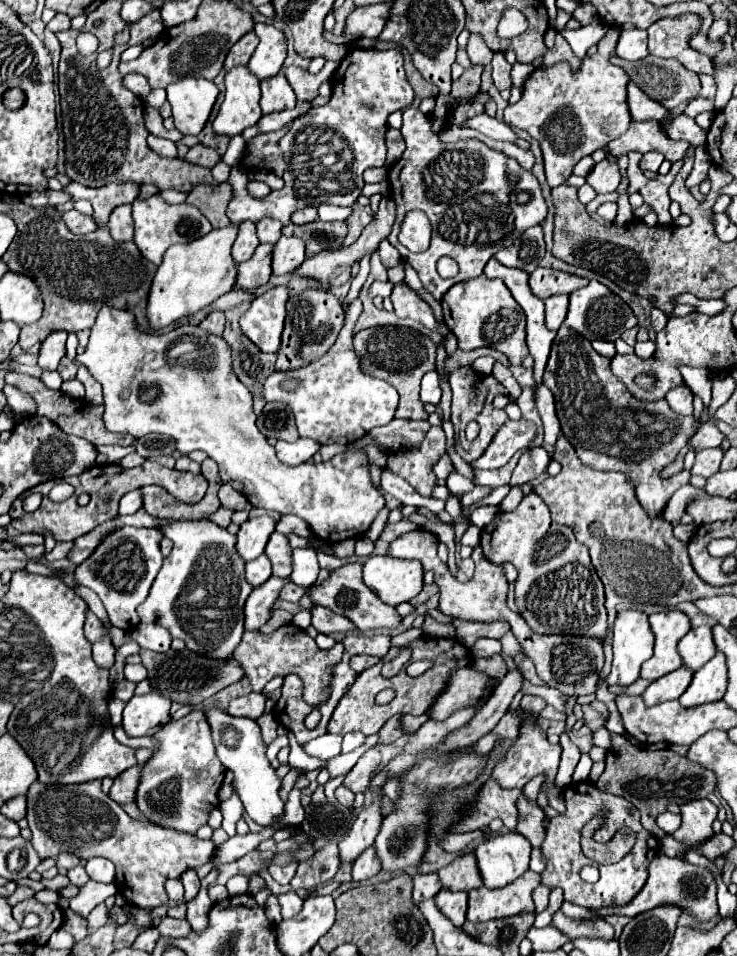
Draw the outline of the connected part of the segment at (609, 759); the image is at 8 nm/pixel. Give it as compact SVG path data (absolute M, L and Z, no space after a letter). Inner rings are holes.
M610 734L610 748L606 750L606 770L598 778L596 786L604 792L624 796L630 800L642 814L642 824L648 832L652 832L656 838L664 836L666 832L658 828L656 816L666 810L668 804L684 804L696 798L706 798L714 786L716 776L708 768L702 768L700 764L678 756L670 748L664 750L648 750L632 746L624 736Z

